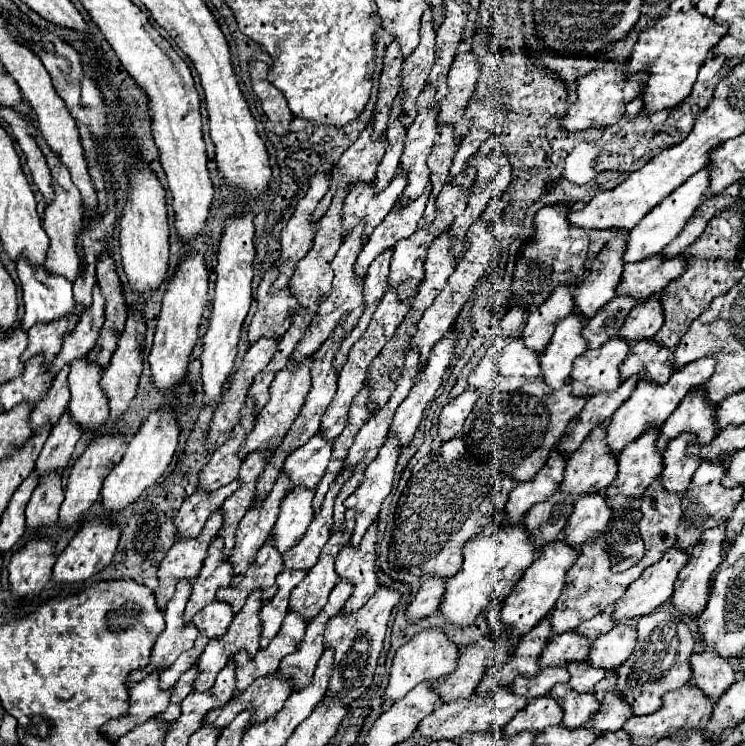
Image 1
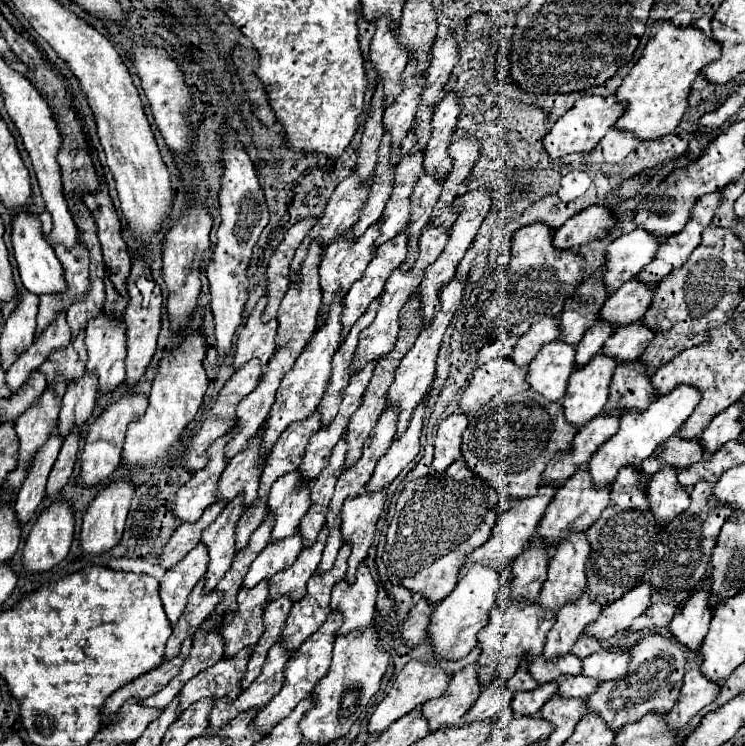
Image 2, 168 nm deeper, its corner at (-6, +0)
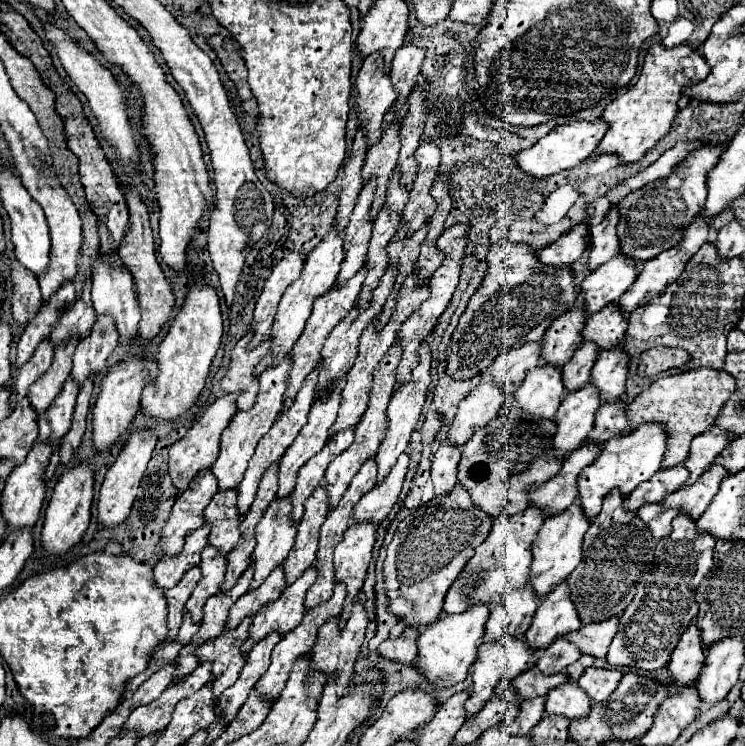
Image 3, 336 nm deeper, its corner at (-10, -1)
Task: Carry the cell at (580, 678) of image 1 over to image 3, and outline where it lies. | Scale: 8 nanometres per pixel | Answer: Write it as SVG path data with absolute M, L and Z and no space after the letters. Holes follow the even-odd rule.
M565 683L545 697L545 711L549 715L563 715L573 721L579 717L587 717L589 709L591 701L587 699L585 691L575 683Z

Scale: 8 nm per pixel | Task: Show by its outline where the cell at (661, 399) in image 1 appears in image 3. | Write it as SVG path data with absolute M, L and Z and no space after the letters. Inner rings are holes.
M641 425L639 429L635 429L623 437L615 437L615 439L607 441L607 445L601 447L599 457L591 465L587 465L579 473L579 479L577 479L579 503L583 507L585 517L593 519L599 515L601 501L611 489L619 489L623 493L623 497L629 497L631 491L639 483L649 481L661 467L665 445L667 445L667 433L665 433L663 425Z

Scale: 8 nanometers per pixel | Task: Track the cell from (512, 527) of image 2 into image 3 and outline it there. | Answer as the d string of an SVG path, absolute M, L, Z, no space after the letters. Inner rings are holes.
M527 507L519 515L499 515L497 523L489 531L489 537L475 549L475 555L467 561L457 581L453 581L447 597L443 601L443 613L463 613L471 605L499 605L503 597L515 589L527 585L529 565L533 561L531 545L537 537L537 531L543 525L543 513L535 507Z

